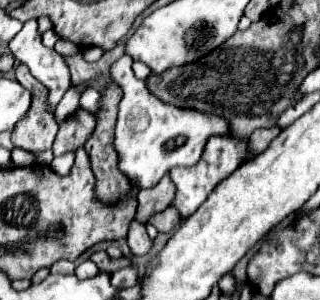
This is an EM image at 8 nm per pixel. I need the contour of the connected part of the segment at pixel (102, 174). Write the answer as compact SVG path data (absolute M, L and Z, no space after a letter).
M107 84L101 92L101 100L99 100L99 110L95 112L95 130L91 134L91 138L85 142L85 150L91 158L91 168L95 172L95 178L97 178L97 186L95 186L95 194L101 202L117 202L117 200L123 200L129 192L129 180L125 178L125 174L119 170L117 162L119 162L119 156L115 152L115 146L113 146L113 130L115 130L115 120L117 120L117 104L121 102L121 96L123 96L123 90L117 86L117 84Z

